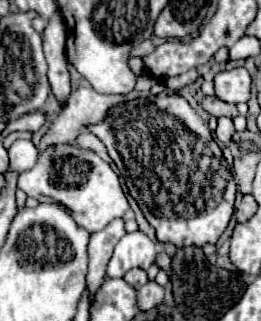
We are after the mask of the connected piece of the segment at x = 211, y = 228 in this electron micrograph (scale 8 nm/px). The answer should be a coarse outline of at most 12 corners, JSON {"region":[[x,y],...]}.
{"region":[[175,92],[89,130],[175,246],[215,244],[235,180]]}

